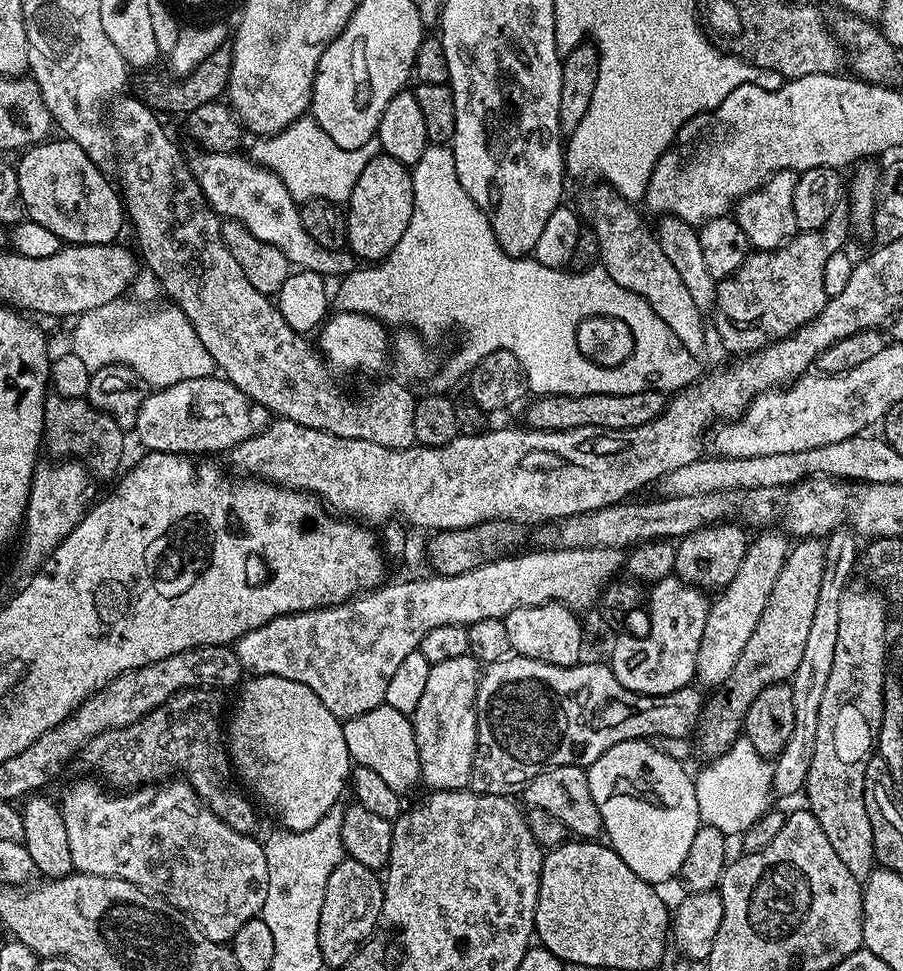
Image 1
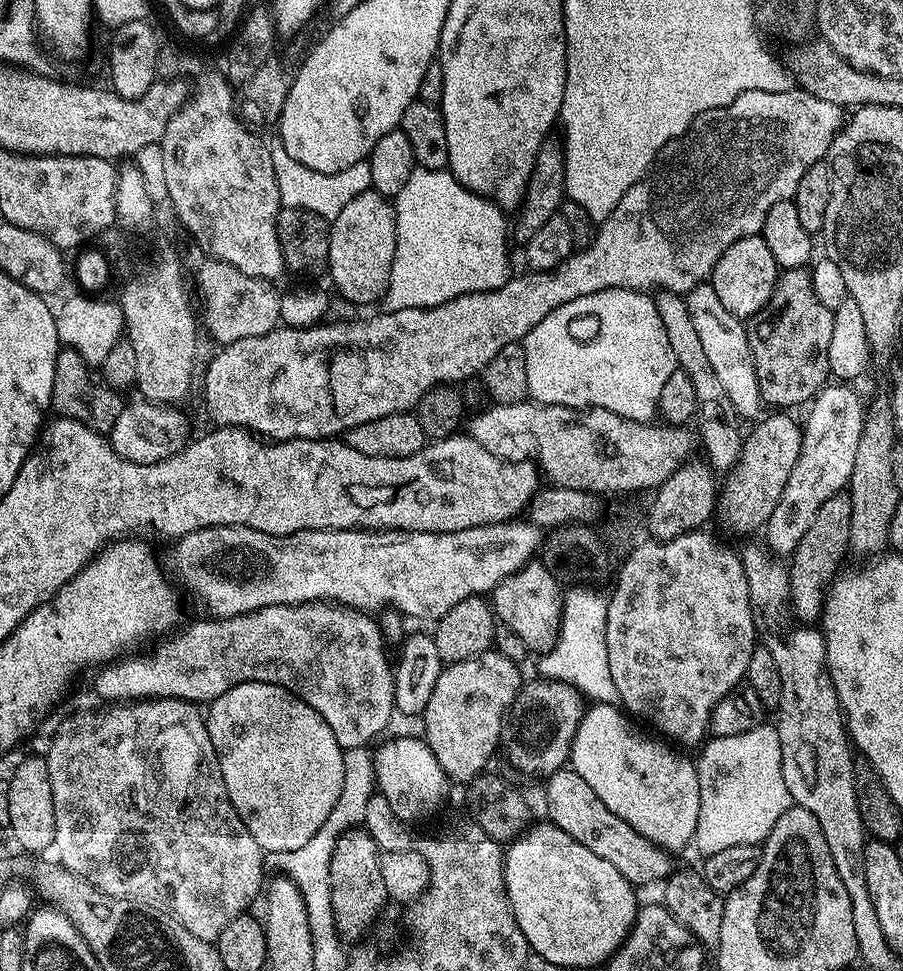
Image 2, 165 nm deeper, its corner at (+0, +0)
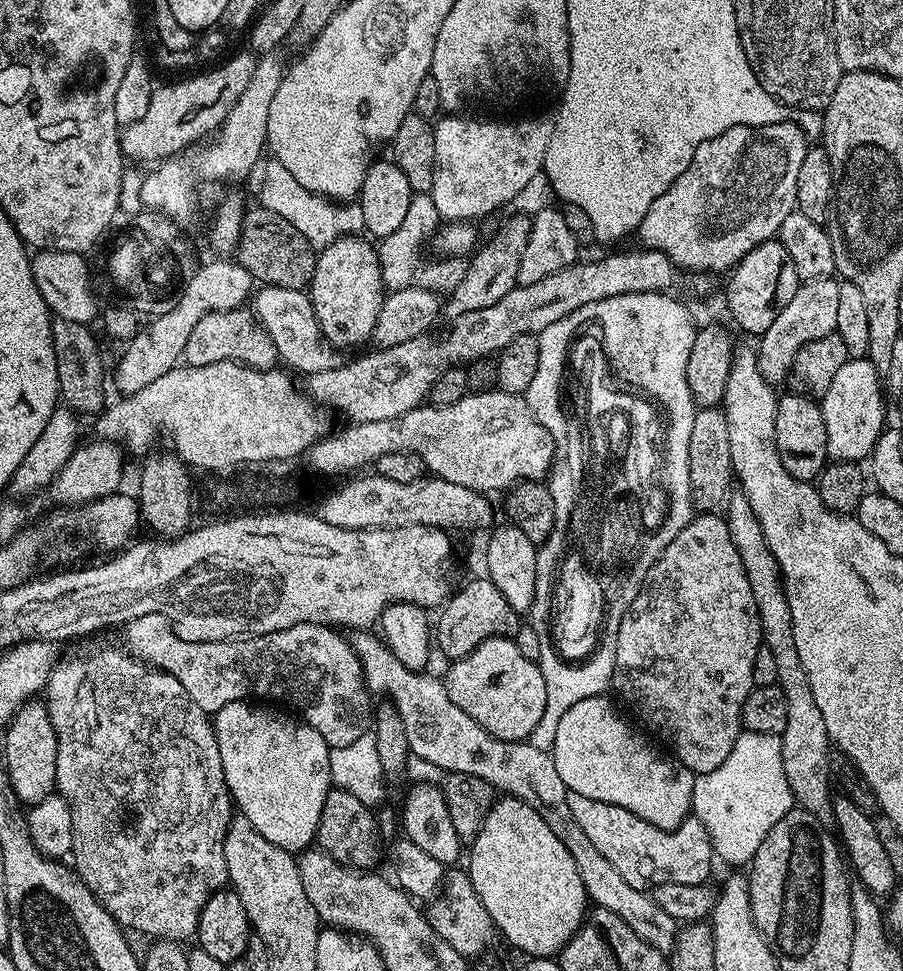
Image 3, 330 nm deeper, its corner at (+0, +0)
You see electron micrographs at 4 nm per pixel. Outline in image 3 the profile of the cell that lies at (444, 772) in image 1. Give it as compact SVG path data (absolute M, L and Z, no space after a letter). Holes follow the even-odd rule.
M495 636L492 640L482 642L470 654L461 660L453 660L447 665L448 673L443 673L442 679L450 694L450 702L458 706L458 710L466 710L478 726L485 728L500 740L527 741L528 735L542 720L542 710L546 710L546 678L542 678L542 670L537 661L528 661L522 650L518 650L515 639Z

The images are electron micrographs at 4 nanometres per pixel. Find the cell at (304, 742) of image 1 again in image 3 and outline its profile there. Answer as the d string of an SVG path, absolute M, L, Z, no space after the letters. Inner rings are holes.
M235 700L214 714L224 784L228 787L228 794L239 815L246 817L250 826L254 826L254 830L258 830L266 842L274 842L274 846L282 850L299 854L315 841L326 794L334 786L330 774L330 749L318 730L295 715L283 716L272 708L259 708L256 704L259 703Z

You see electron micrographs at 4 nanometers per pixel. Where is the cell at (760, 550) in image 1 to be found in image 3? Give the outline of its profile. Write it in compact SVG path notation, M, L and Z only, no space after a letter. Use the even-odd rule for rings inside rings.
M849 358L834 374L830 390L819 401L822 422L826 422L826 446L832 460L864 462L869 459L886 427L882 376L867 358ZM880 388L881 392L880 393Z

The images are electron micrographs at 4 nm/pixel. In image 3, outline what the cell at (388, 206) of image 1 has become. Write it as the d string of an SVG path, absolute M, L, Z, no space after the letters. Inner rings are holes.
M360 234L343 236L319 249L310 295L325 340L337 350L369 343L386 295L380 258L371 239Z

